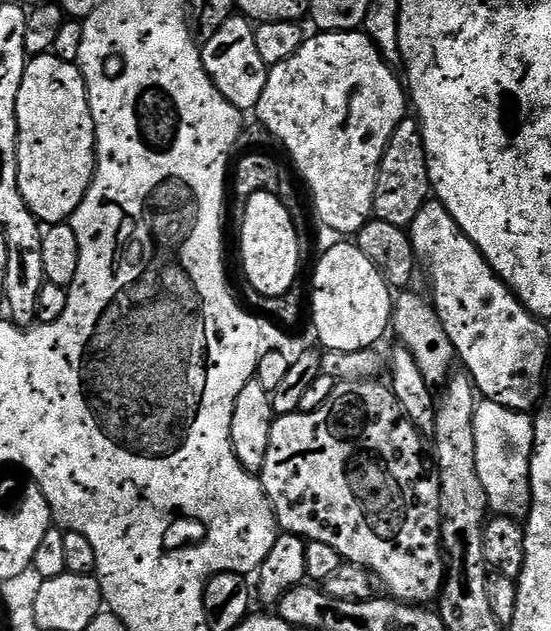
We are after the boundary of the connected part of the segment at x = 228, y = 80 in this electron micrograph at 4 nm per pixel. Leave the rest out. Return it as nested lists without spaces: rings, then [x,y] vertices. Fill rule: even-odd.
[[[233,16],[216,32],[212,40],[201,47],[202,63],[220,96],[243,112],[257,111],[260,96],[264,96],[264,84],[268,84],[270,67],[264,64],[256,49],[255,23],[245,16]]]

